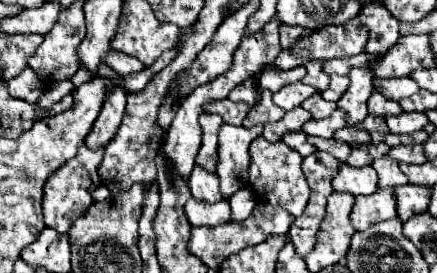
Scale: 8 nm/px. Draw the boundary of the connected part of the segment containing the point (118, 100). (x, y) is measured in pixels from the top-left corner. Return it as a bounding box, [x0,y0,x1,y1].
[85,86,125,148]

